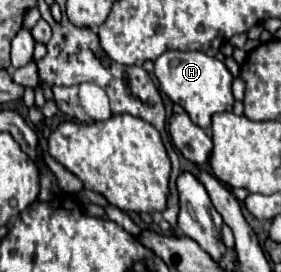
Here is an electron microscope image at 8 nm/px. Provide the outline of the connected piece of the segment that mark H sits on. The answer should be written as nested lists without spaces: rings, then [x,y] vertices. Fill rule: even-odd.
[[[166,51],[154,61],[154,75],[160,83],[160,89],[178,105],[186,109],[190,119],[202,127],[210,127],[210,119],[218,111],[232,111],[232,73],[216,57],[208,57],[202,51]]]

